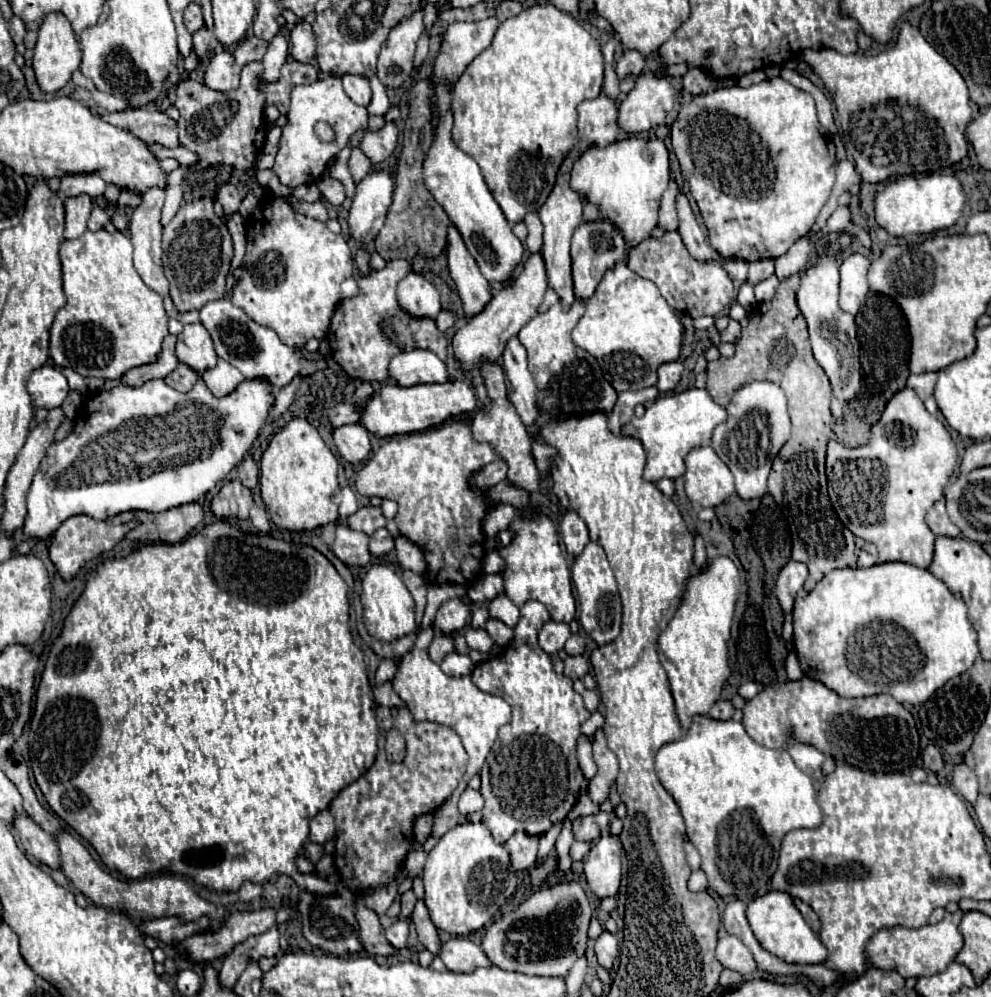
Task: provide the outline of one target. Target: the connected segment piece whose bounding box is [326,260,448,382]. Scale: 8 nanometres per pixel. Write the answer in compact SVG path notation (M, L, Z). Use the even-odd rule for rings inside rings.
M392 260L386 264L384 270L372 270L370 276L358 276L358 296L350 300L342 300L336 306L330 330L326 334L332 358L358 380L368 382L384 382L388 380L388 364L392 356L400 352L408 352L414 348L426 348L438 354L446 362L446 338L436 328L434 320L430 318L414 318L406 314L398 300L396 300L396 284L412 272L412 264L408 260ZM340 338L358 338L354 342L340 342Z

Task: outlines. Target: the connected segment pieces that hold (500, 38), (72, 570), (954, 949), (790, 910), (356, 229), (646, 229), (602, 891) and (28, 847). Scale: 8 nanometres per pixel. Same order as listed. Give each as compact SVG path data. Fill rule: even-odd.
M548 2L526 8L518 16L502 22L492 44L466 66L464 74L454 84L452 140L478 162L484 180L510 226L522 222L530 210L540 210L548 198L556 172L576 142L576 106L582 100L596 98L602 90L602 80L604 58L598 42L574 16Z
M82 514L72 516L62 522L62 526L56 530L56 534L52 534L50 548L48 548L50 560L54 562L62 580L72 580L84 562L88 562L88 560L100 556L104 550L110 550L112 546L116 546L118 540L122 540L122 536L124 536L124 532L118 526L112 526L110 522L94 520L94 518L82 516Z
M946 912L944 920L940 920L938 924L926 924L918 930L908 930L902 926L896 928L886 928L880 930L878 934L872 936L872 940L866 946L868 958L872 962L872 966L880 968L880 970L896 970L900 972L904 978L920 978L920 976L932 976L938 974L942 970L946 970L946 966L950 962L954 962L956 954L962 950L964 938L958 930L958 924L962 920L962 912Z
M770 890L764 896L754 898L746 908L746 918L754 936L758 938L760 946L770 954L782 958L784 962L792 964L822 964L826 960L826 948L820 938L810 930L806 920L802 918L800 910L794 906L794 900L788 892Z
M370 172L358 186L348 214L348 230L356 244L368 244L378 236L392 204L394 182L390 172Z
M632 136L626 140L614 142L606 148L596 148L596 146L588 148L572 168L570 186L574 190L578 190L584 200L600 206L602 216L612 220L612 224L622 230L626 246L630 250L636 244L640 244L642 240L650 238L650 232L658 226L658 206L660 206L660 198L662 198L662 192L666 190L668 182L670 182L670 162L668 162L668 150L666 150L664 142L658 138L642 140L642 138Z
M602 836L584 858L584 874L592 892L602 900L616 896L622 878L622 844L618 836Z
M22 816L14 822L14 830L28 856L34 856L38 862L60 870L60 852L58 844L50 834L46 834L30 816Z

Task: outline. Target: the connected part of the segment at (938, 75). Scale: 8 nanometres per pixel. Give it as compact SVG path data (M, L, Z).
M908 22L902 24L898 38L880 54L858 52L842 56L836 50L804 50L802 58L816 70L828 88L840 116L844 146L852 152L856 170L864 182L876 184L890 176L914 174L916 162L912 162L912 154L922 154L922 174L952 166L968 154L964 128L972 120L972 108L966 82L960 72L922 38L918 28Z

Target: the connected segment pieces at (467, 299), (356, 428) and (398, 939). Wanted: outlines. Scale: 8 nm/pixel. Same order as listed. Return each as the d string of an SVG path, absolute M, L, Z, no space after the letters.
M454 226L448 228L448 268L450 268L452 280L458 288L464 316L472 318L472 316L480 314L492 298L490 284L480 274L476 260L466 250L462 236Z
M348 424L334 430L334 442L342 458L352 464L358 464L370 454L370 438L368 430L362 424Z
M396 920L386 928L386 938L394 948L404 948L406 940L408 940L408 930L410 930L408 922Z

